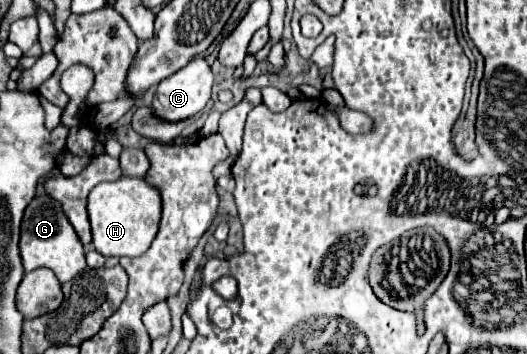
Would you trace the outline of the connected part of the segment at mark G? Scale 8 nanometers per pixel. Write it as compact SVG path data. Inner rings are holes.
M39 195L27 205L23 221L21 221L19 253L21 253L21 263L23 263L25 271L47 267L55 273L55 277L61 283L71 281L79 271L85 269L83 245L77 237L75 229L71 227L69 219L61 211L61 205L49 195Z

